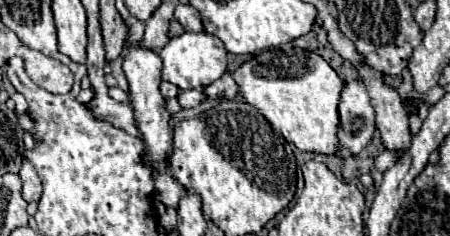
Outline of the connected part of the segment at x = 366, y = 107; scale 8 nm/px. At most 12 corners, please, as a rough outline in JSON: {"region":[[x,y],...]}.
{"region":[[344,86],[336,156],[356,156],[374,132],[366,86]]}

